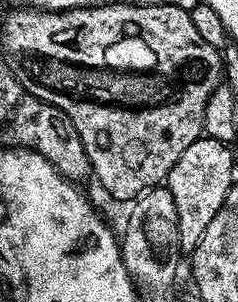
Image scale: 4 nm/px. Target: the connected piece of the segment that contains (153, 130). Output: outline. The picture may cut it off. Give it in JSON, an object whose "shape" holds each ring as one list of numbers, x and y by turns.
{"shape":[[201,78,188,86,187,96,180,100,172,98,156,108,111,108,107,104,53,94,45,86,34,86,31,93,45,106,59,108,67,115,73,130,77,130,77,138,81,138,81,146,85,146,91,171,100,186,113,199,131,202,147,189,162,185,169,170,173,170,173,162,204,135,205,106,213,90,211,78]]}

